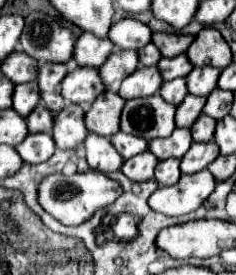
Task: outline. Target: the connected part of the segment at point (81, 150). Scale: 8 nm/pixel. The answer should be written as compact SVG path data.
M67 103L63 111L53 117L53 141L59 149L76 149L79 158L85 156L85 148L81 143L87 137L87 129L83 127L83 107Z

